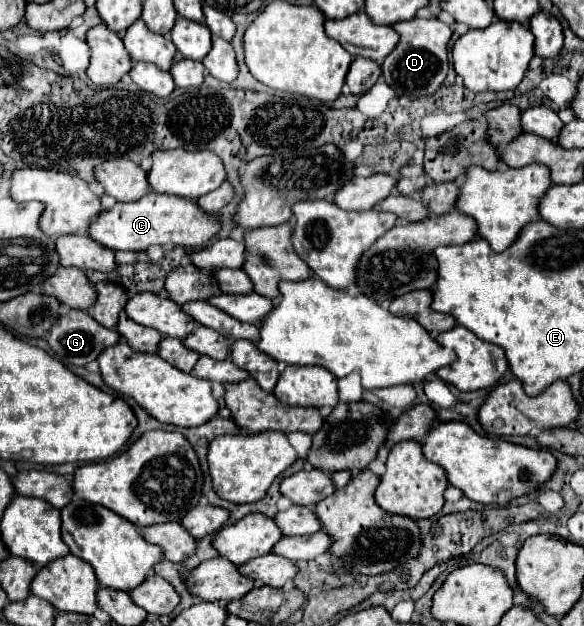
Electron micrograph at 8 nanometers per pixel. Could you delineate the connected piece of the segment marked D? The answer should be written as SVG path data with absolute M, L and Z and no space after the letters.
M413 18L407 22L393 24L393 30L399 34L399 44L381 64L381 76L385 84L389 84L399 98L417 100L423 96L435 94L435 90L443 84L449 62L447 62L447 44L451 38L451 28L437 18Z

